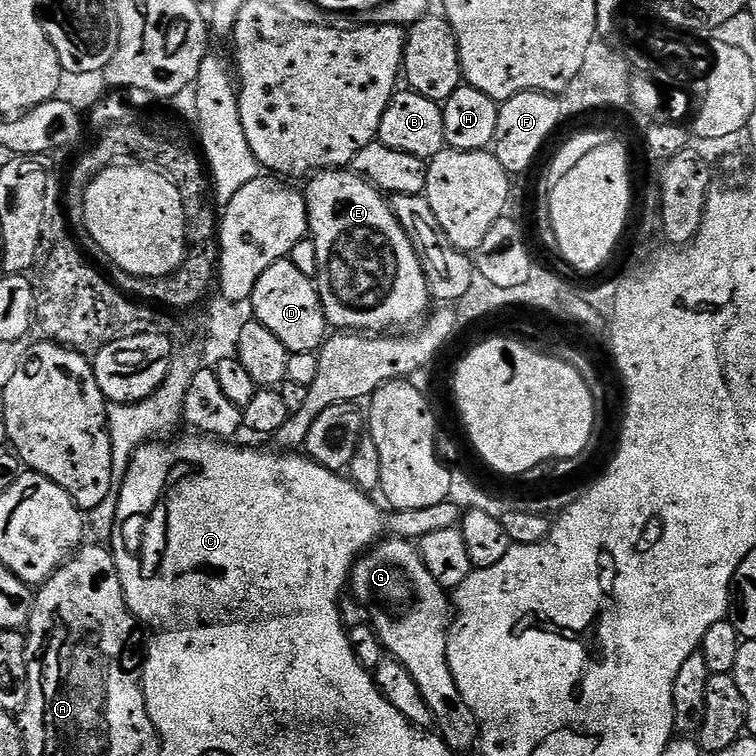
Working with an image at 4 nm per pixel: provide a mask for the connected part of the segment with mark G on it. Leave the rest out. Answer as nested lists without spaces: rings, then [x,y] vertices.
[[[381,539],[357,560],[350,577],[351,595],[368,611],[368,620],[372,629],[378,634],[385,653],[391,659],[402,662],[402,666],[410,670],[410,678],[418,682],[418,690],[422,698],[426,698],[426,706],[430,706],[435,727],[440,737],[446,742],[446,746],[450,746],[456,754],[468,752],[471,748],[477,747],[480,738],[480,723],[474,710],[466,706],[466,698],[462,698],[458,690],[458,682],[454,682],[454,674],[450,674],[448,633],[454,619],[453,601],[446,589],[434,578],[434,574],[426,570],[426,562],[422,558],[420,549],[411,539],[388,539]]]

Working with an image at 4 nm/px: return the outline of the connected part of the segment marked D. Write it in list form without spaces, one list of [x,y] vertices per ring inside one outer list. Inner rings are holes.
[[[291,259],[277,260],[258,282],[252,291],[250,307],[255,323],[266,326],[282,346],[286,346],[289,354],[293,352],[319,353],[330,332],[330,325],[326,314],[322,310],[320,295],[316,289],[313,277],[302,274],[298,266],[292,264]]]

